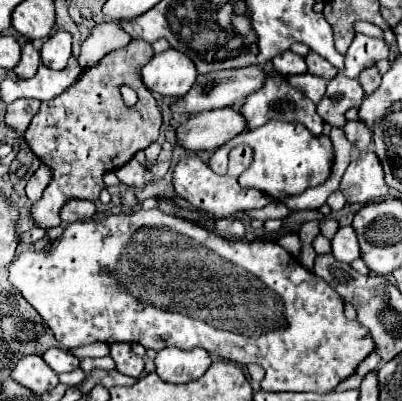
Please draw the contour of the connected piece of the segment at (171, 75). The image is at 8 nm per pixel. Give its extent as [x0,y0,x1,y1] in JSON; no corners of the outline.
[141,49,197,97]

